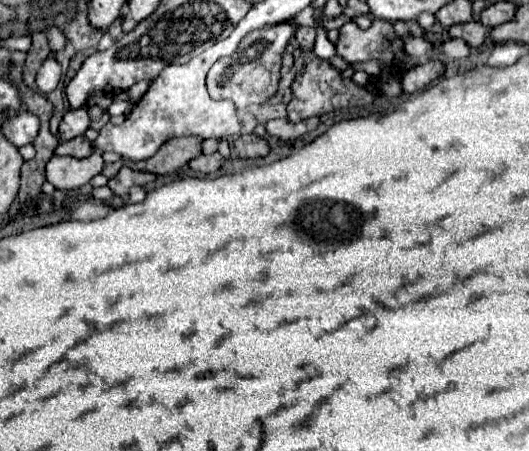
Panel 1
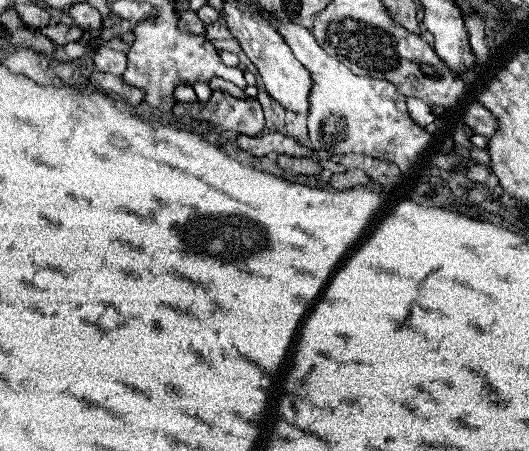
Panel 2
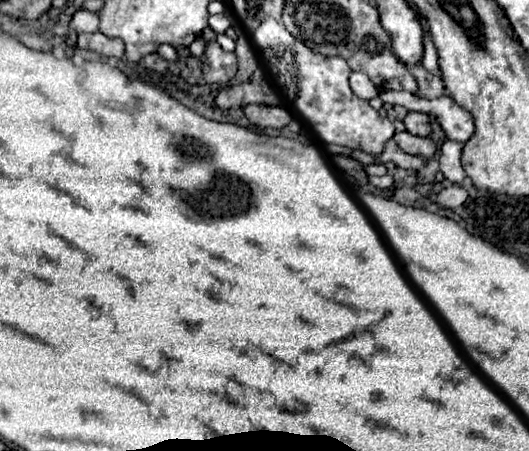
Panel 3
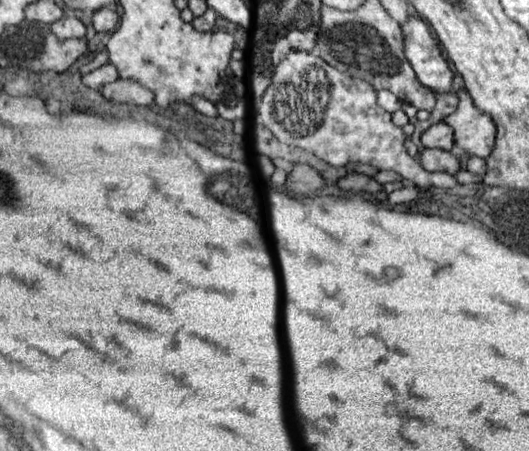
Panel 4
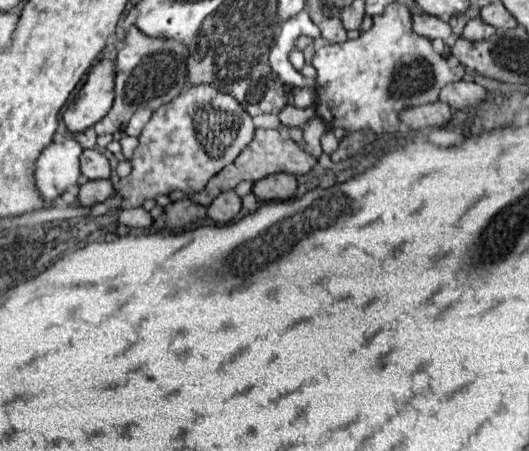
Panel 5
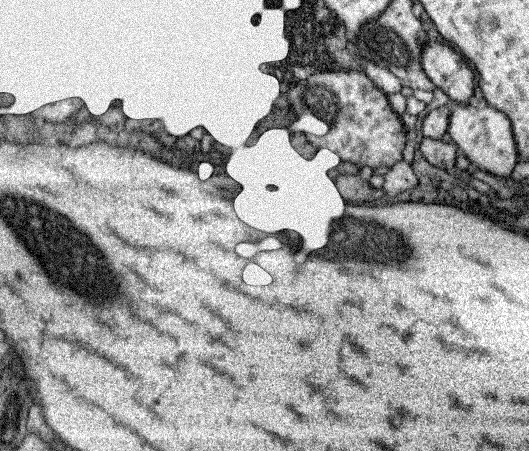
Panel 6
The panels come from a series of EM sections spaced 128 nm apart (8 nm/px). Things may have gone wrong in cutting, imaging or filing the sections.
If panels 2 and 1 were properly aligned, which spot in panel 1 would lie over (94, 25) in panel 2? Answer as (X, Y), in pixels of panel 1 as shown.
(439, 22)

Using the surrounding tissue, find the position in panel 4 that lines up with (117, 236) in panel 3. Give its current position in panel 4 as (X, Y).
(151, 276)

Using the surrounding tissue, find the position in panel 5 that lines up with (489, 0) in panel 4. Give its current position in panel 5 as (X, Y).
(35, 29)

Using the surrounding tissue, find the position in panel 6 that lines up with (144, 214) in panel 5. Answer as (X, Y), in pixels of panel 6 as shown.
(394, 174)

